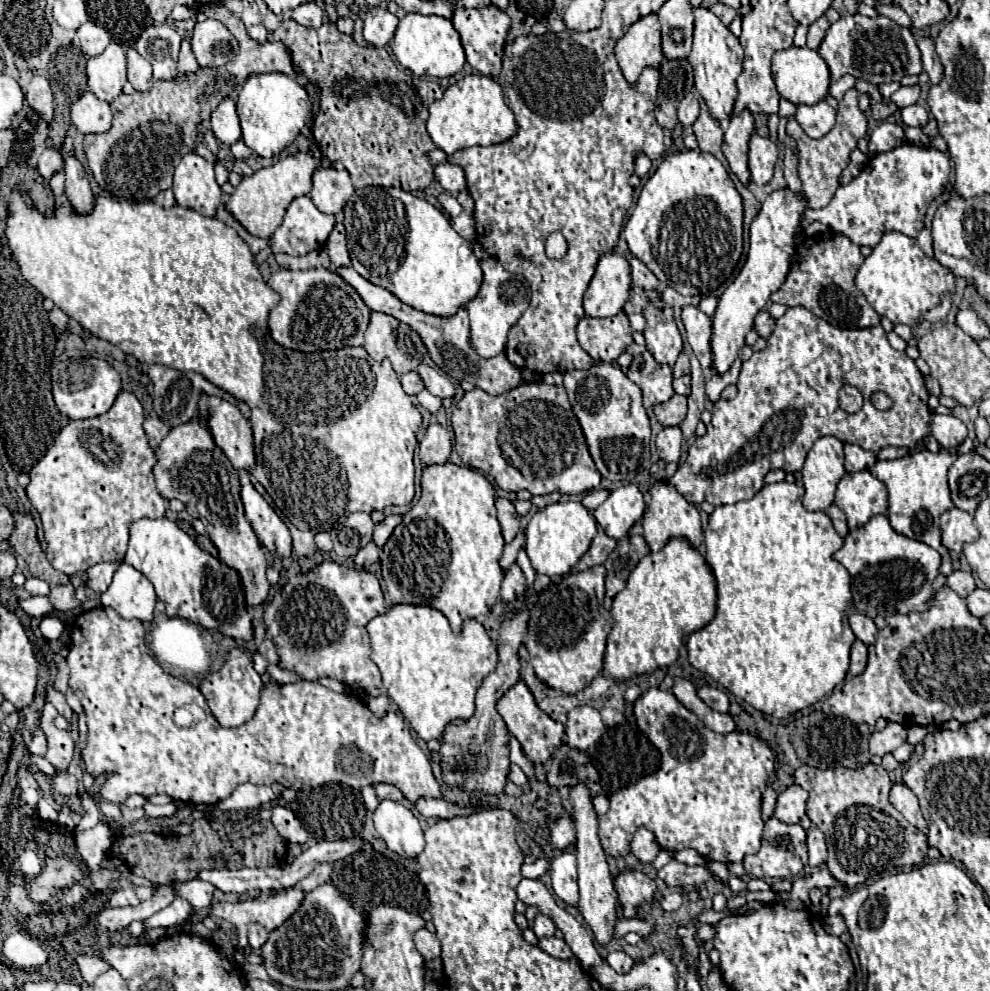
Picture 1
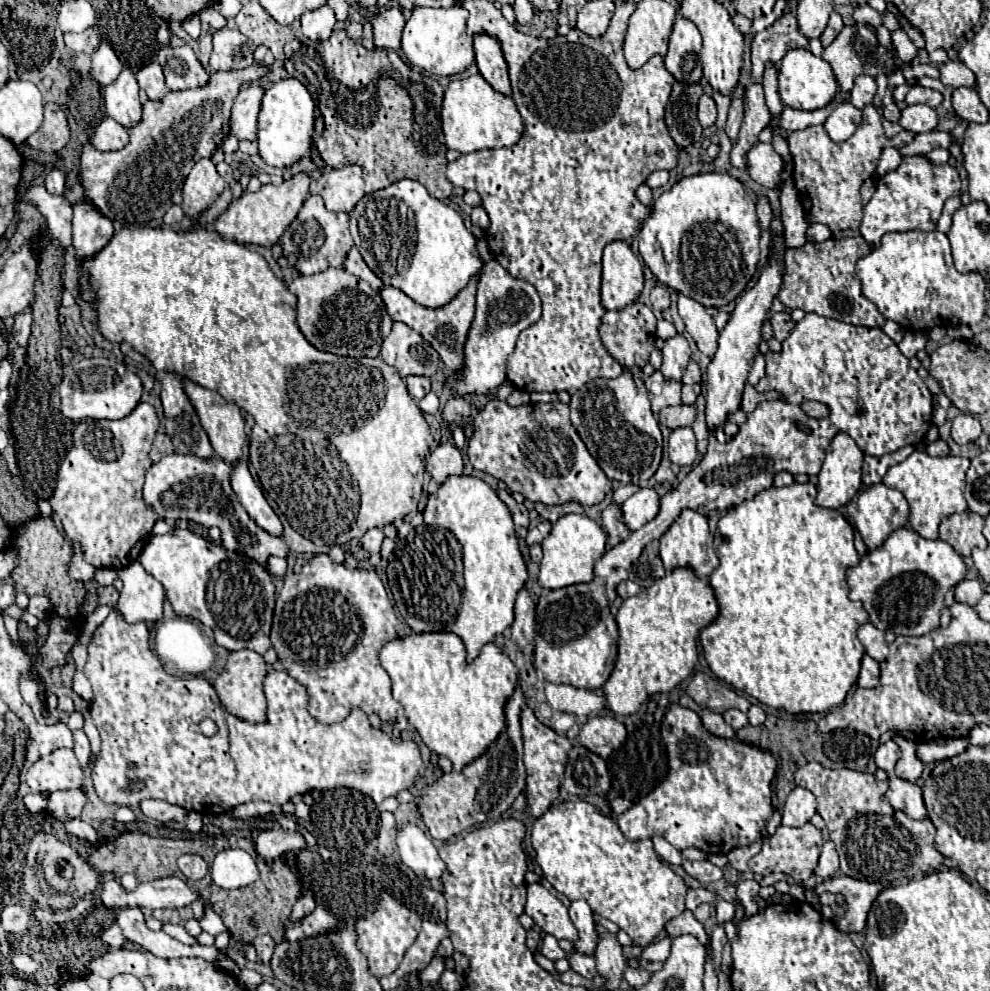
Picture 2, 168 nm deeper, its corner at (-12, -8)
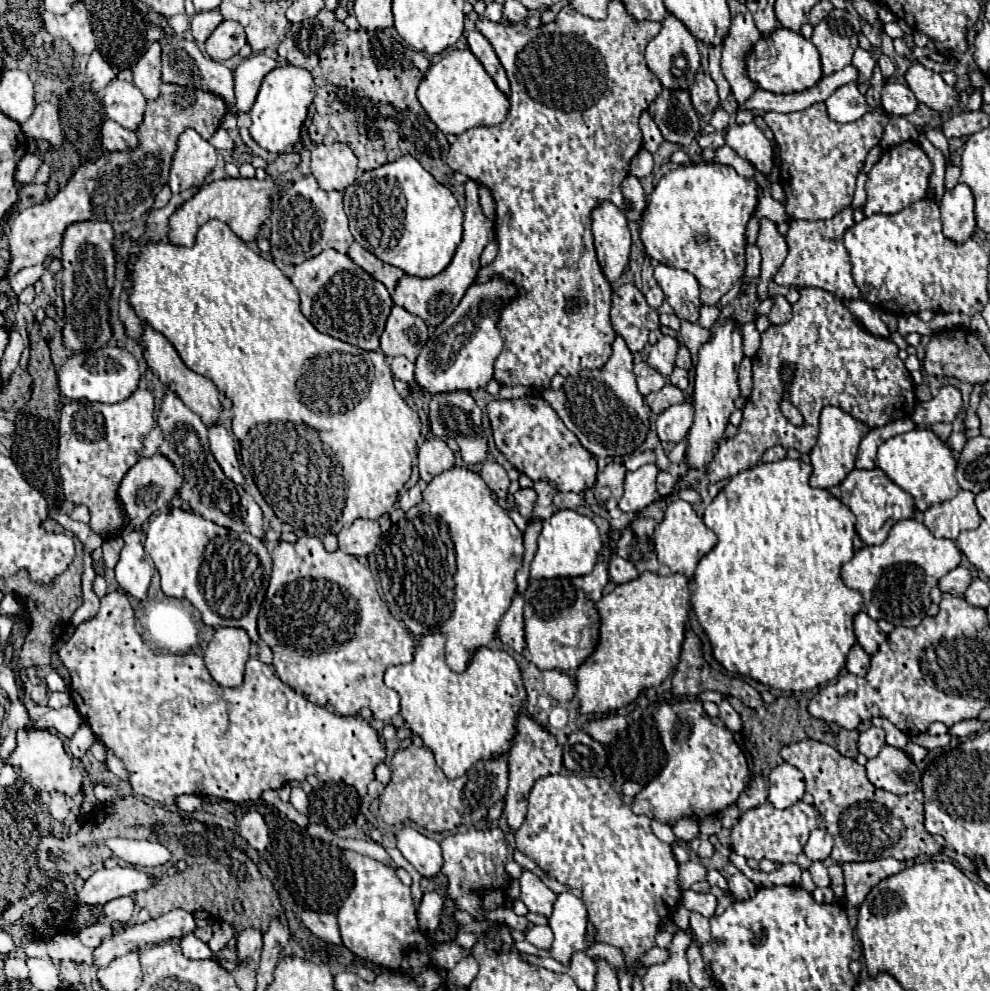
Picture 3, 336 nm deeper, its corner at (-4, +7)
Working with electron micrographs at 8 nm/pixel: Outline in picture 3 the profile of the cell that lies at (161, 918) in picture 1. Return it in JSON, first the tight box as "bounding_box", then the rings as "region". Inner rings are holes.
{"bounding_box":[94,910,196,968],"region":[[[172,910],[156,920],[150,920],[146,924],[132,924],[120,932],[116,932],[112,938],[104,940],[96,952],[94,952],[94,966],[102,968],[110,964],[114,958],[128,954],[134,948],[144,948],[146,944],[158,944],[172,938],[182,938],[184,934],[194,932],[196,924],[190,912],[184,910]]]}

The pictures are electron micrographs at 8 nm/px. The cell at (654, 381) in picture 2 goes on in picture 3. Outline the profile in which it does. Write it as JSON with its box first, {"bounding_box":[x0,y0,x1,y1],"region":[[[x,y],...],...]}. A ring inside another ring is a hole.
{"bounding_box":[634,362,668,396],"region":[[[648,362],[634,364],[634,374],[636,374],[638,390],[642,396],[648,396],[650,392],[658,392],[668,382],[668,378],[660,376],[660,372],[656,372]]]}

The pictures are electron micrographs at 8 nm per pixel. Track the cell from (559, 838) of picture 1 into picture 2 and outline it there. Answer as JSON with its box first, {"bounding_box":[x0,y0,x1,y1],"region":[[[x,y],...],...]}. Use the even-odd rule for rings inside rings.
{"bounding_box":[532,801,688,947],"region":[[[586,801],[552,805],[534,821],[532,847],[542,875],[556,891],[564,893],[570,901],[584,899],[592,911],[626,931],[632,945],[646,947],[670,919],[684,911],[688,887],[684,879],[658,857],[652,839],[626,839],[612,817],[602,815]]]}

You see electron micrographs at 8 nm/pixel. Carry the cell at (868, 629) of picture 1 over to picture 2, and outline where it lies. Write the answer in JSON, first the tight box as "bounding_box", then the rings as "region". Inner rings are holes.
{"bounding_box":[858,623,888,663],"region":[[[866,623],[858,629],[858,639],[864,645],[866,653],[876,659],[878,663],[888,657],[888,643],[884,641],[884,633],[876,629],[872,623]]]}

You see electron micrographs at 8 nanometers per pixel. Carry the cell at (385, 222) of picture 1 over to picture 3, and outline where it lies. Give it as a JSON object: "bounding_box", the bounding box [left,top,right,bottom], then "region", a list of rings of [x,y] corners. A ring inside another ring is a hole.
{"bounding_box":[344,154,464,278],"region":[[[410,154],[402,156],[396,162],[384,164],[380,168],[374,168],[370,172],[364,172],[354,184],[350,184],[344,190],[344,210],[350,218],[350,232],[354,240],[368,252],[372,252],[376,258],[380,258],[386,264],[392,264],[400,268],[408,276],[418,278],[432,278],[440,274],[452,260],[460,240],[462,240],[462,218],[464,212],[458,206],[458,200],[454,194],[436,182],[416,158]]]}

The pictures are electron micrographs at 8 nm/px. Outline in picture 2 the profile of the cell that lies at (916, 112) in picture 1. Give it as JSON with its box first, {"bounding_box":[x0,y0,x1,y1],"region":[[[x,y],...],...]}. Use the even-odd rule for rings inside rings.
{"bounding_box":[898,105,938,133],"region":[[[906,105],[902,109],[902,115],[900,115],[898,123],[904,129],[908,129],[908,131],[926,133],[926,131],[934,131],[936,129],[938,115],[928,105]]]}

